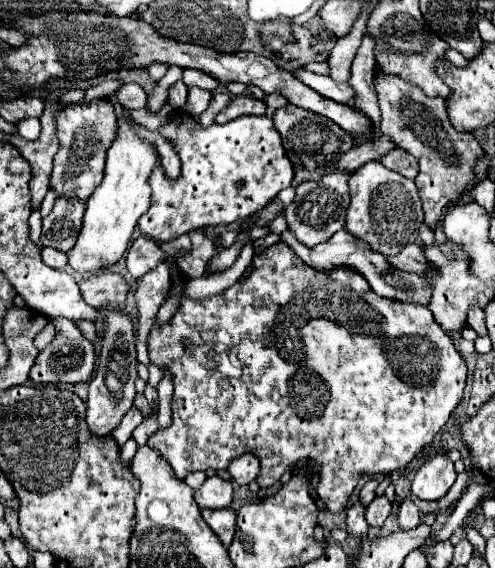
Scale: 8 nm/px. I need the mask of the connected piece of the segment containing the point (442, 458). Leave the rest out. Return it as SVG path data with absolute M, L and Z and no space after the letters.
M438 452L418 468L412 480L412 494L420 500L438 500L450 490L454 480L454 462L446 452Z

